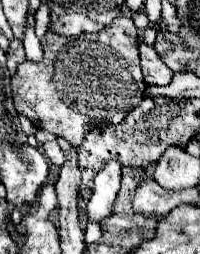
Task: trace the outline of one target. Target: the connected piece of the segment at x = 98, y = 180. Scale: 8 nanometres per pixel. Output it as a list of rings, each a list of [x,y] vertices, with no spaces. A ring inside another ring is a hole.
[[[110,160],[94,178],[94,192],[88,200],[88,218],[100,222],[112,214],[112,204],[120,190],[120,176],[122,164],[118,160]]]

